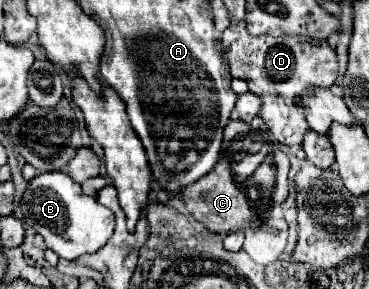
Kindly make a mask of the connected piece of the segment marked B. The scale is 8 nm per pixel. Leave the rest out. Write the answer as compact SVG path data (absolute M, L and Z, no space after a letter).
M62 170L40 172L28 182L28 188L20 202L24 222L34 228L50 250L54 250L64 260L76 260L84 254L98 252L112 236L114 214L96 202L96 198L86 196L78 182L74 182Z

